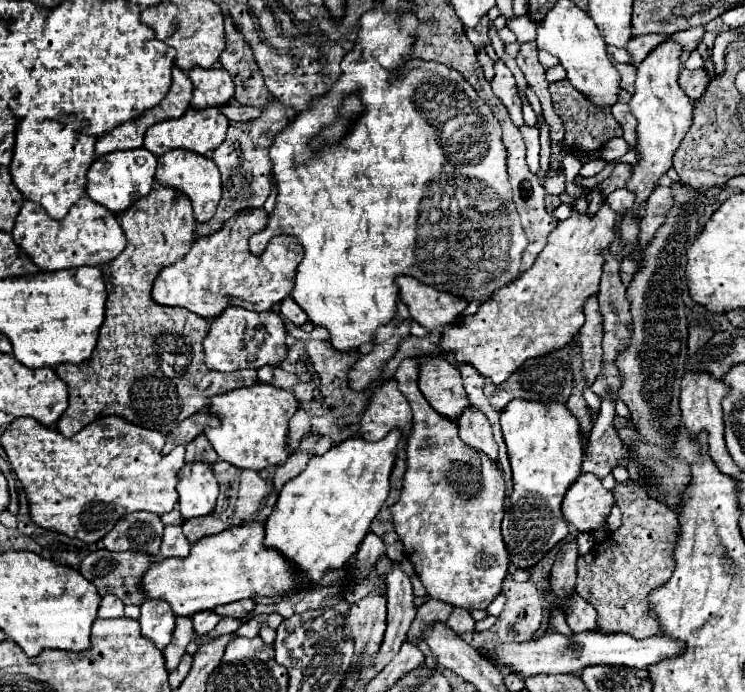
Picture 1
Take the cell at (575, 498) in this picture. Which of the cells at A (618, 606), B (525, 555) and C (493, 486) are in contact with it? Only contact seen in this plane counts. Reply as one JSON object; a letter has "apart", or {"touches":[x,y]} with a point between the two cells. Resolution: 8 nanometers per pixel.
{"A":{"touches":[614,497]},"B":{"touches":[564,496]},"C":"apart"}

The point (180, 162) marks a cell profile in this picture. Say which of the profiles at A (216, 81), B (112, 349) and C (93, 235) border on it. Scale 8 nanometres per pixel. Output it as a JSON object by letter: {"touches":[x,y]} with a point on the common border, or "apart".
{"A":"apart","B":{"touches":[184,195]},"C":"apart"}

